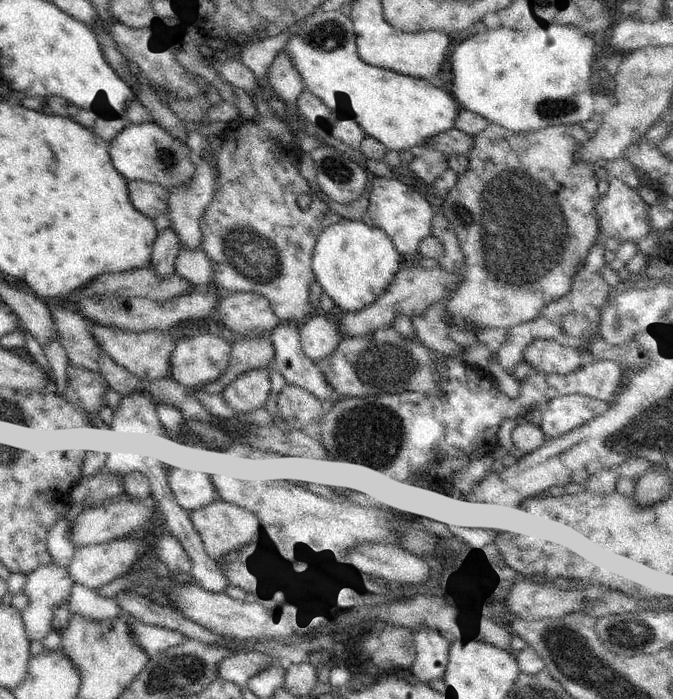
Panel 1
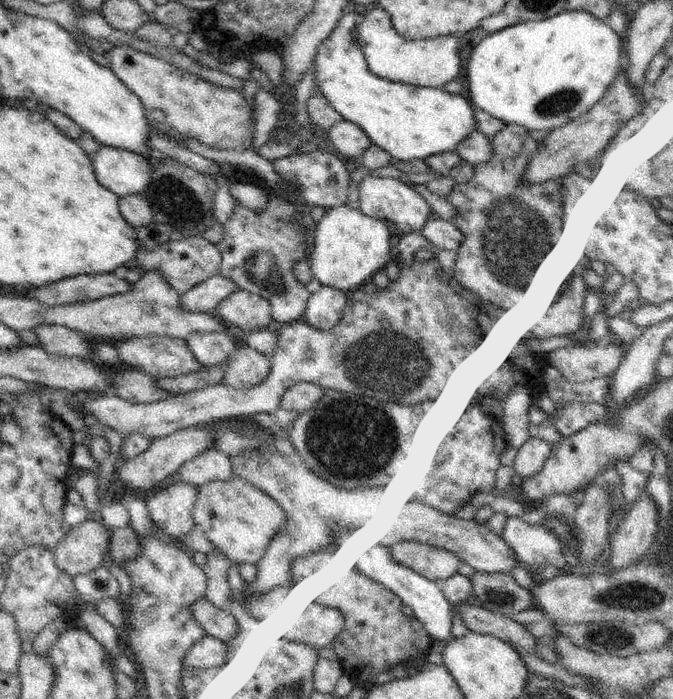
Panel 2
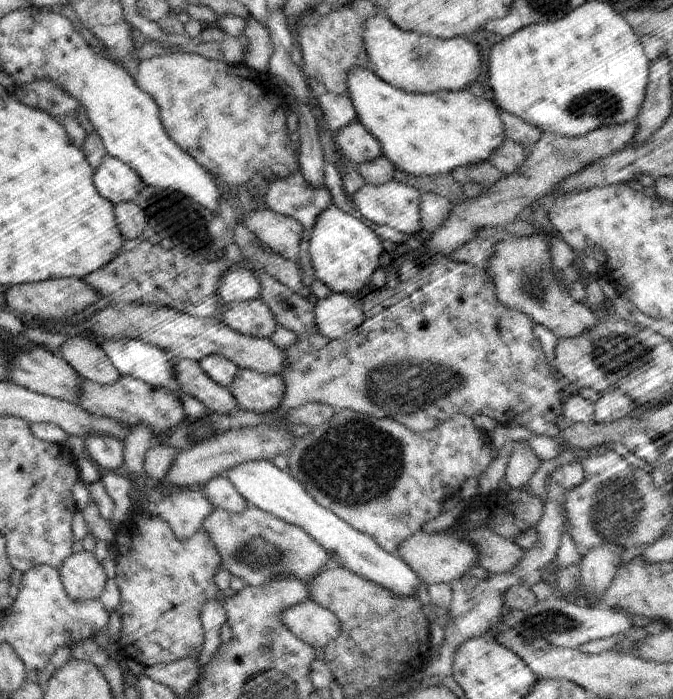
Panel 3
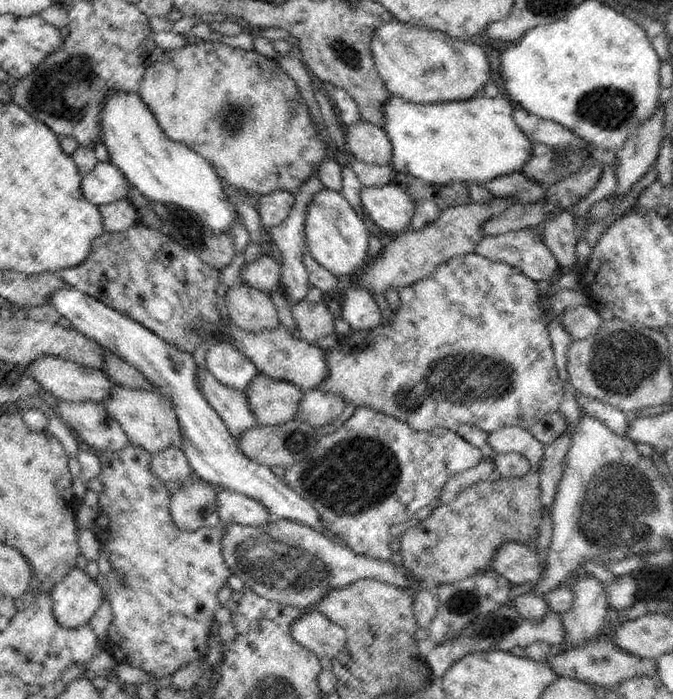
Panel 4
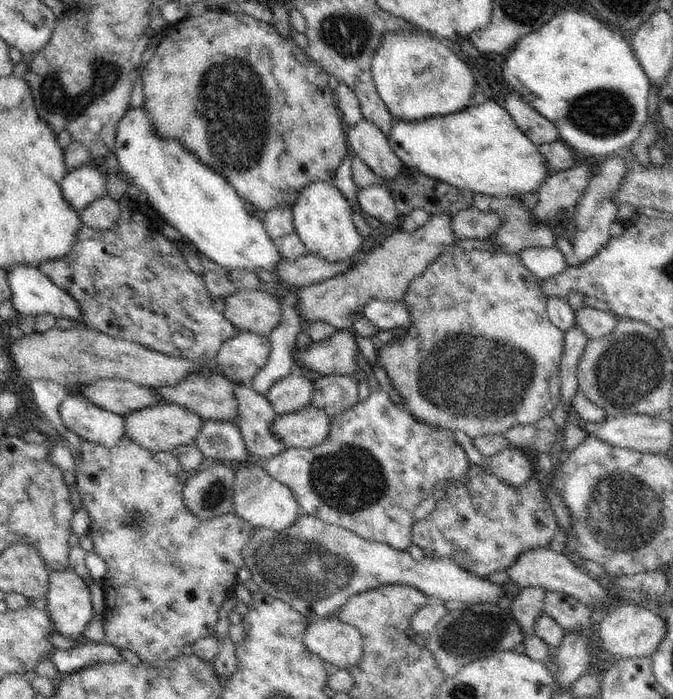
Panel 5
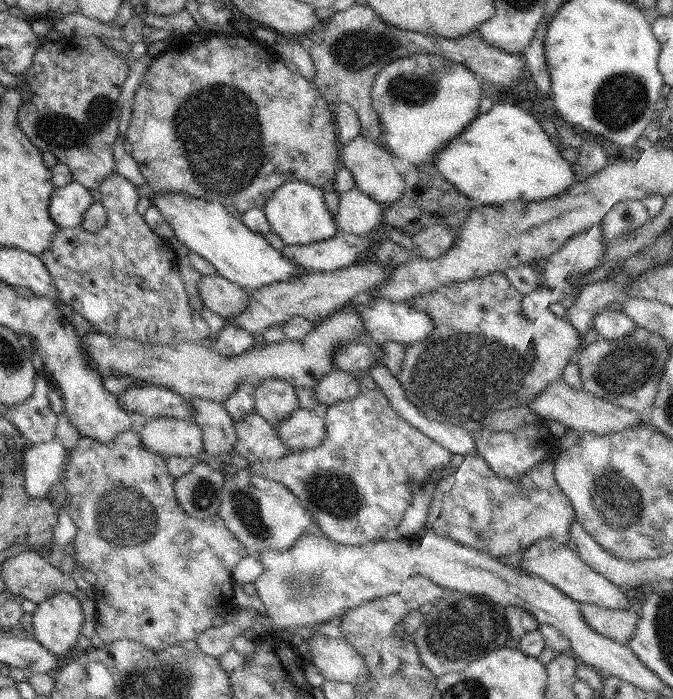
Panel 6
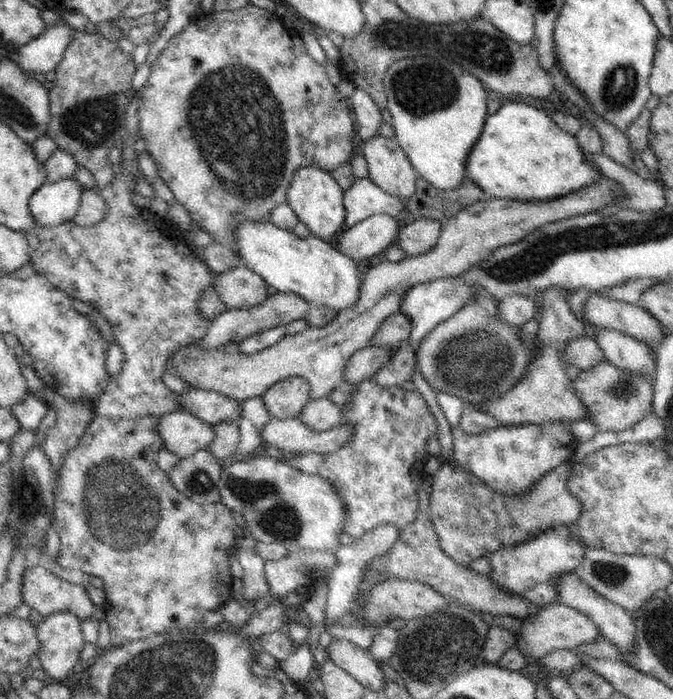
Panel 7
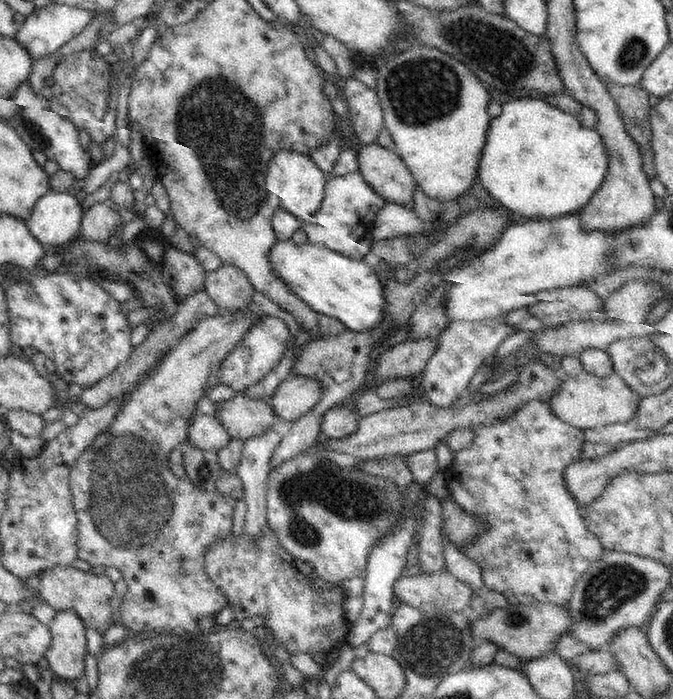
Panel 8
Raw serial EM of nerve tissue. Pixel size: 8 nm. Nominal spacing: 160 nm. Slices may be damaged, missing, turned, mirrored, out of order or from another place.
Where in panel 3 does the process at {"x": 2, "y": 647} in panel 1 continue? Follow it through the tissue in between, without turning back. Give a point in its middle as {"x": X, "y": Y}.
{"x": 6, "y": 670}

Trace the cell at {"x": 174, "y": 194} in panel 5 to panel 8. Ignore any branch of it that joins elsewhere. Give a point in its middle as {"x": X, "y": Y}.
{"x": 328, "y": 283}

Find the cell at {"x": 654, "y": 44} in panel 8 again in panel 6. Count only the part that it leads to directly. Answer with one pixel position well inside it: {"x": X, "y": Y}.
{"x": 604, "y": 59}

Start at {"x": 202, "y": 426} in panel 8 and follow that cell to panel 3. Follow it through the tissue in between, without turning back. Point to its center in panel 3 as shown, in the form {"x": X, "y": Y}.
{"x": 129, "y": 400}

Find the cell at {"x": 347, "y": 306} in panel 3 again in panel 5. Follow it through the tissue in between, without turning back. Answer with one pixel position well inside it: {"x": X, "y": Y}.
{"x": 386, "y": 315}

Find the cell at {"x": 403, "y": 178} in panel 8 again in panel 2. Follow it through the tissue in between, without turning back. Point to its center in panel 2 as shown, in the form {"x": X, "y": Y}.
{"x": 348, "y": 138}

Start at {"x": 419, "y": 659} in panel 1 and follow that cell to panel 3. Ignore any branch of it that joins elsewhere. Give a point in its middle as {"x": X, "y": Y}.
{"x": 263, "y": 486}

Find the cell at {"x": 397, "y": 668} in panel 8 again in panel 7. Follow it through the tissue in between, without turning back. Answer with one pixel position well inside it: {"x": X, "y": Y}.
{"x": 359, "y": 664}

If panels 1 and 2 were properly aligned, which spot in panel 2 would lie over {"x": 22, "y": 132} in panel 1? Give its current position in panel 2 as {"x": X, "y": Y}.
{"x": 7, "y": 141}

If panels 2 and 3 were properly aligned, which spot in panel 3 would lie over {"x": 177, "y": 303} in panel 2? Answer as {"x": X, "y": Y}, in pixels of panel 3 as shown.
{"x": 176, "y": 316}

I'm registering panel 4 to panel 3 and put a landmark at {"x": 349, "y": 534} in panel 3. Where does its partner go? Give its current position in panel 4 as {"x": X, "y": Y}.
{"x": 347, "y": 539}

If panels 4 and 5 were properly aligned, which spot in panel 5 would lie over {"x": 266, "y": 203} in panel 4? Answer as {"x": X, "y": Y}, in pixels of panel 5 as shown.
{"x": 268, "y": 211}

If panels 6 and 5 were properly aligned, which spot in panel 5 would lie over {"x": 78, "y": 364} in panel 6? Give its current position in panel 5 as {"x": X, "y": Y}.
{"x": 71, "y": 361}

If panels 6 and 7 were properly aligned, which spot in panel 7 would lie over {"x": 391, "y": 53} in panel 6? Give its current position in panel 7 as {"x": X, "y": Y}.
{"x": 401, "y": 46}

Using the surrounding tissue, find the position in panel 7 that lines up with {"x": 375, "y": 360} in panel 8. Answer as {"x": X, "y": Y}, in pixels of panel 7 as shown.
{"x": 369, "y": 350}

